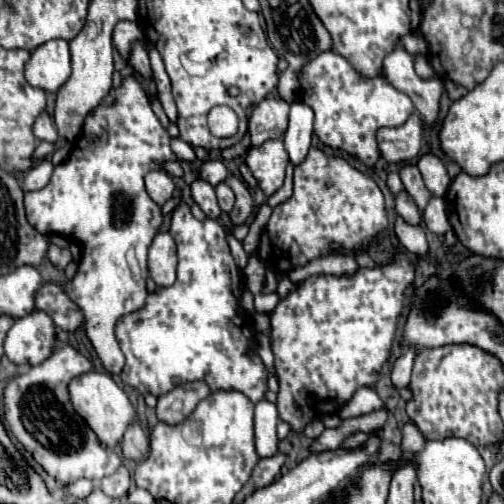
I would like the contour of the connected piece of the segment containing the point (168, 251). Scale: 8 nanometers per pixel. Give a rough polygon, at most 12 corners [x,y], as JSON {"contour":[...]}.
{"contour":[[158,232],[148,250],[150,278],[176,282],[176,242]]}

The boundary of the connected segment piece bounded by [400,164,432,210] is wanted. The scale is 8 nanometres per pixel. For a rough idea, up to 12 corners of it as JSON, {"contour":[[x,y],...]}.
{"contour":[[416,164],[400,168],[400,178],[416,206],[424,210],[432,194]]}

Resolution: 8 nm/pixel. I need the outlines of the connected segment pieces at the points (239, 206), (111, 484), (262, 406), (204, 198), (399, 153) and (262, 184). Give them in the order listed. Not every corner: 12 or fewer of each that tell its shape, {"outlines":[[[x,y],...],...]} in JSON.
{"outlines":[[[236,176],[226,184],[236,194],[230,220],[240,226],[252,212],[252,196],[246,184]],[[124,466],[100,480],[112,498],[124,498],[132,478]],[[255,404],[254,438],[260,458],[278,452],[278,408]],[[202,178],[190,184],[194,202],[212,220],[220,216],[214,186]],[[418,114],[398,128],[376,130],[384,160],[412,162],[422,148]],[[282,138],[252,146],[246,166],[272,196],[284,182],[288,152]]]}

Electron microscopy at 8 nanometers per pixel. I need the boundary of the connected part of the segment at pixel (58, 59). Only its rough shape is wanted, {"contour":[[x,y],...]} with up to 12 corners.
{"contour":[[48,40],[30,52],[26,80],[58,92],[70,76],[66,40]]}

